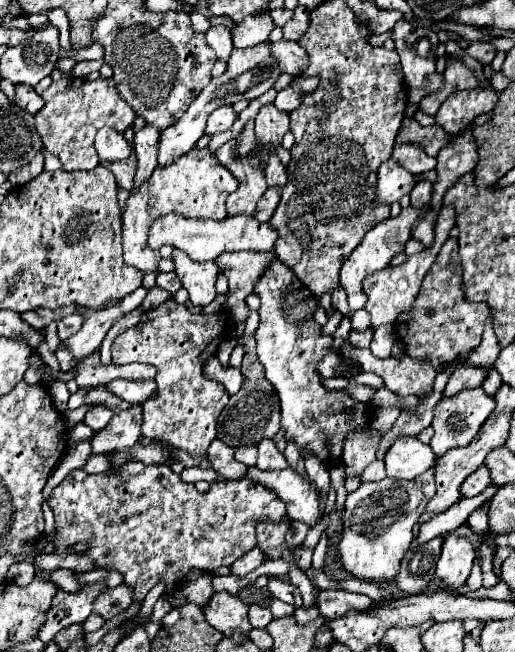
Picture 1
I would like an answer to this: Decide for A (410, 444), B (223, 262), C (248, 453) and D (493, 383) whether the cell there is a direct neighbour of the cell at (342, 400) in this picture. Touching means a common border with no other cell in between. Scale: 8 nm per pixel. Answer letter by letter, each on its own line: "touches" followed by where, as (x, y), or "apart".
A: apart
B: touches (261, 272)
C: apart
D: apart

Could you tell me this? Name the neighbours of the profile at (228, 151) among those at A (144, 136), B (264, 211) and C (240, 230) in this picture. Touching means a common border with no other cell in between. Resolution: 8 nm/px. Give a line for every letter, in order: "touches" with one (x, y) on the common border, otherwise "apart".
A: apart
B: touches (259, 200)
C: touches (241, 213)

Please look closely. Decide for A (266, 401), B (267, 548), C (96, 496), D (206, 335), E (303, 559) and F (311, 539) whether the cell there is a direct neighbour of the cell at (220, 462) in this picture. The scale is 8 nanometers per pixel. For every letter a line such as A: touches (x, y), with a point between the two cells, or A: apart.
A: touches (225, 443)
B: apart
C: touches (236, 480)
D: touches (208, 446)
E: apart
F: apart

